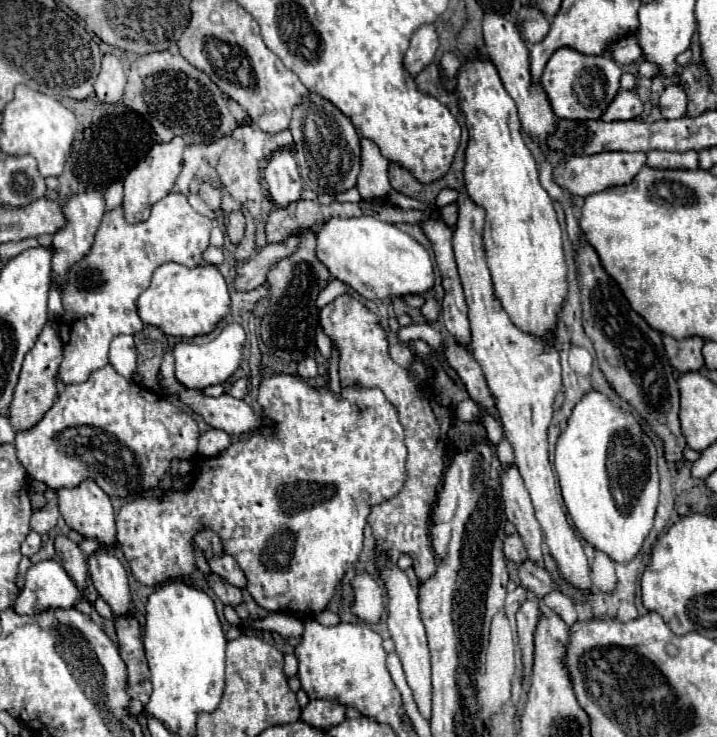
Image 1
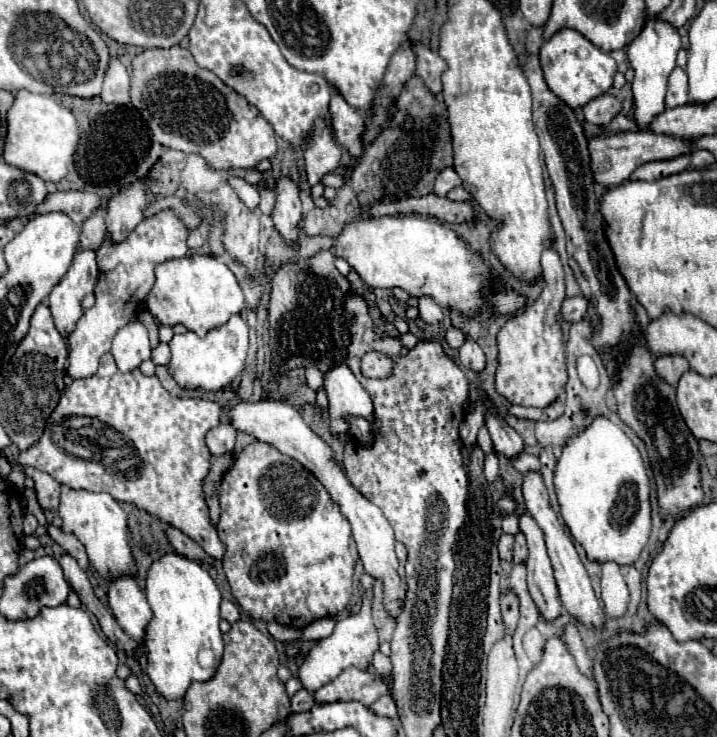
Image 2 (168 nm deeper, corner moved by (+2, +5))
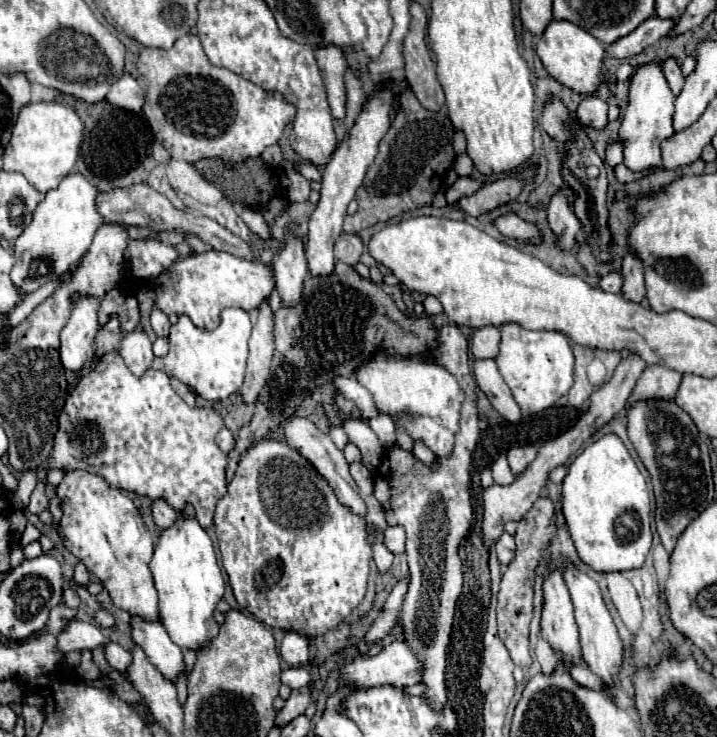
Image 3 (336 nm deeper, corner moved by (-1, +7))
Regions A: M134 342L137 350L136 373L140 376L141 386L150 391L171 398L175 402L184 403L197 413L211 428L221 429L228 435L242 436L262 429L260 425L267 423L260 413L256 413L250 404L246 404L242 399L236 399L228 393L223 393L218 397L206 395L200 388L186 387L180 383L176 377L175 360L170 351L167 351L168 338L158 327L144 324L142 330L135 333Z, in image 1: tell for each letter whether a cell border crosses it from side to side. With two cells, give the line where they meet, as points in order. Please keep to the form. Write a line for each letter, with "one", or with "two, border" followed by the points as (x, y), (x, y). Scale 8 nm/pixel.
A: two, border (167, 351), (163, 355), (158, 367), (159, 392)

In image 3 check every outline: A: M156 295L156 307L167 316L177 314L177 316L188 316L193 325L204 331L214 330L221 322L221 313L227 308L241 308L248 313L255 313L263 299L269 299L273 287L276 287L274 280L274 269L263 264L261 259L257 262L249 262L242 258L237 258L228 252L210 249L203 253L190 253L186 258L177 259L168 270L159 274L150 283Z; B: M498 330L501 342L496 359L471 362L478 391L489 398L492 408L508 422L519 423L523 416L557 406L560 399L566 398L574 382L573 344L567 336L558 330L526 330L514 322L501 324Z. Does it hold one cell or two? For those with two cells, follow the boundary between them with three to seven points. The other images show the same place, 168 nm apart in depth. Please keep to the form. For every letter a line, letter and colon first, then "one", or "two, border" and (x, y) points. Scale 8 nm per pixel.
A: one
B: two, border (496, 359), (495, 365), (500, 376), (523, 415)

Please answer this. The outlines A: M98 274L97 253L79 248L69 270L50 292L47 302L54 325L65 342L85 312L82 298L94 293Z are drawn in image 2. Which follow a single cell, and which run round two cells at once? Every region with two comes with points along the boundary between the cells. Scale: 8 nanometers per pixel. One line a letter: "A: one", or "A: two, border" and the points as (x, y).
A: one

